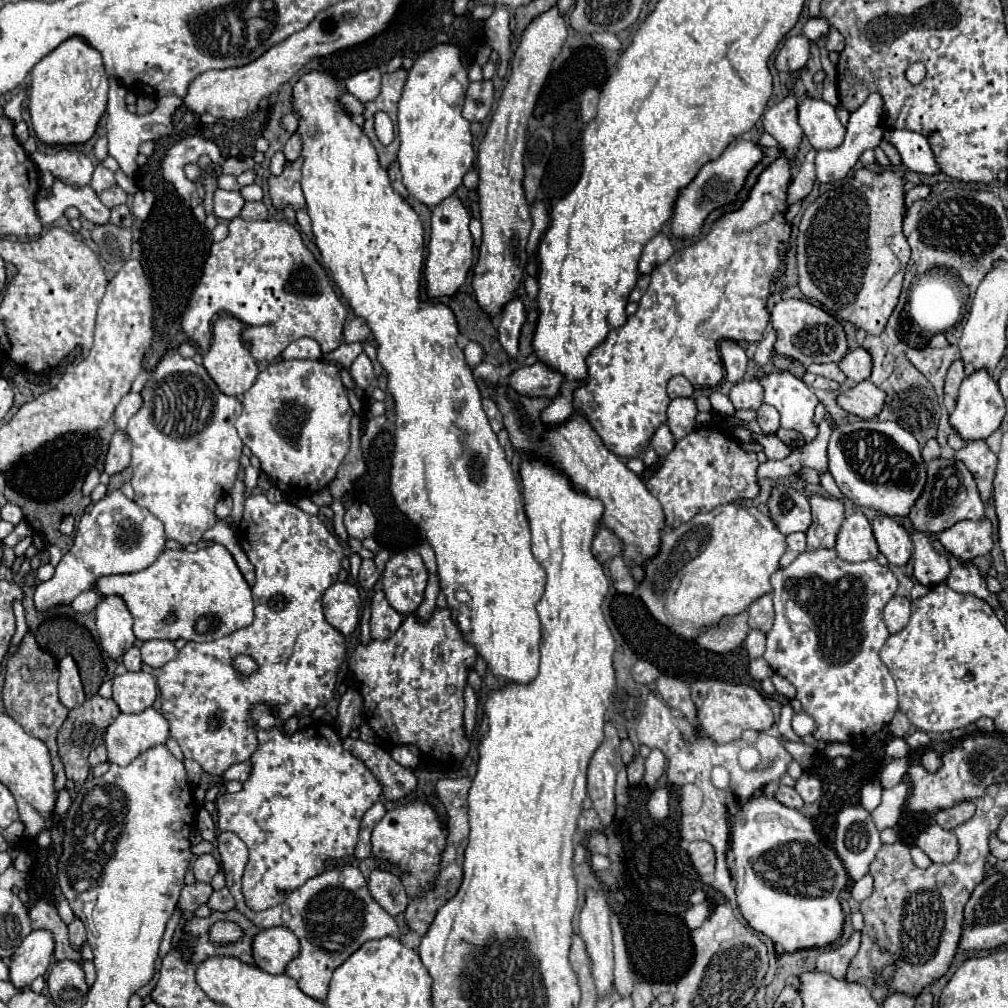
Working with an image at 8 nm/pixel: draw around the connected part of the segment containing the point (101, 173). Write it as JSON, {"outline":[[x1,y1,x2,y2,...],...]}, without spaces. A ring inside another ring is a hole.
{"outline":[[97,166,95,168,95,172,93,172,93,178,91,178,91,188,97,192,97,194,101,194,103,190,107,190,107,188,111,188,115,184,115,174,111,172,111,170,107,170,105,166]]}

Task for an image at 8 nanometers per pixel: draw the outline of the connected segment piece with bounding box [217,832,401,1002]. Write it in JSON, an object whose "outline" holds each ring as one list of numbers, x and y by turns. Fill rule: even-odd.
{"outline":[[221,832,217,836,217,848,221,856,221,864,227,878,227,888,233,892,237,910,245,914,253,924,261,929,274,926,289,928,301,942,299,954,287,964,285,974,295,978,301,992,311,996,317,1002,325,1002,329,982,333,976,333,970,339,968,365,940,379,940,385,936,397,936,401,938,401,932,397,930,397,922,393,916,389,916,369,894,367,880,355,866,347,866,343,870,326,870,319,876,307,880,301,888,291,892,285,902,277,904,275,908,253,912,241,894,241,878,247,864,247,846,245,842,235,836,233,832]]}

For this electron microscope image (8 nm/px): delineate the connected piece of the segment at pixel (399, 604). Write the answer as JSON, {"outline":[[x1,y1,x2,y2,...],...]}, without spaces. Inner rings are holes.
{"outline":[[401,550,401,552,395,552,385,566,383,592,389,600,389,604,393,604,393,608,397,612,413,614,423,602,423,592,427,588,427,580,429,580,429,572,427,572,419,552],[409,570,411,570,411,578,397,578,397,576,403,576,404,571]]}

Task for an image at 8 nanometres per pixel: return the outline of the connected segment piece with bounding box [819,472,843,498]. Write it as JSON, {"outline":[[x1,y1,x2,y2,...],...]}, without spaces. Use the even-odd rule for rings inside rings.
{"outline":[[819,472,819,474,821,474,821,476,819,476,819,478,821,478,821,486,823,486,833,498,843,498,843,494,841,494,841,490,837,488,835,480,833,480,827,472]]}

